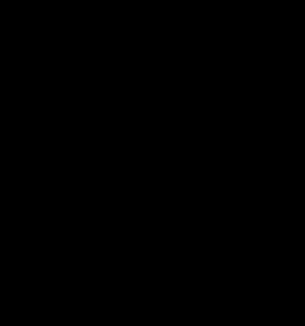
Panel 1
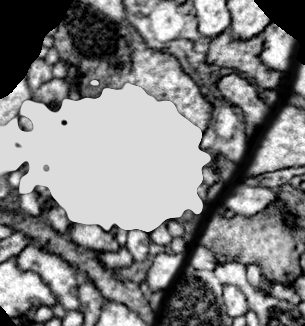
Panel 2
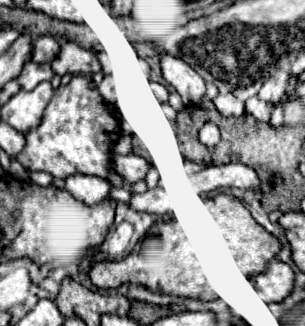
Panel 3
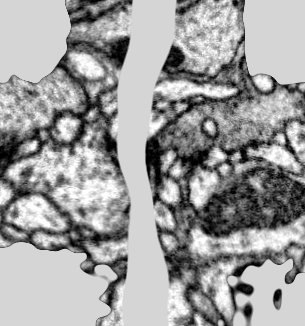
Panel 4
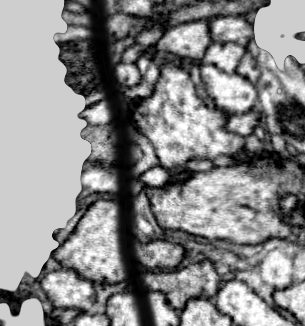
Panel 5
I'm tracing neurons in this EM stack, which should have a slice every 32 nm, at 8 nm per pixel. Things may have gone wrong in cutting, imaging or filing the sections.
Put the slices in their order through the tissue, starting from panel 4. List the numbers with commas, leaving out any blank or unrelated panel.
4, 3, 2, 5

